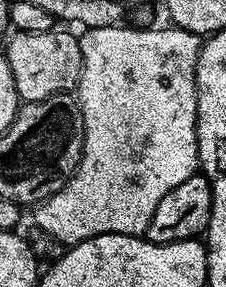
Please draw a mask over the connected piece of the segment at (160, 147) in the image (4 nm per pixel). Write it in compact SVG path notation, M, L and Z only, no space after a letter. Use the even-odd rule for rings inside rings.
M130 25L110 26L109 28L84 29L78 35L81 56L83 57L83 71L79 77L77 87L77 97L79 107L83 113L83 155L79 161L79 167L75 170L75 175L57 192L52 198L46 198L43 202L34 207L34 225L40 226L49 236L61 240L65 244L84 242L90 238L96 238L102 234L133 234L138 235L141 230L142 216L150 216L161 204L161 200L177 184L185 184L189 176L193 176L200 169L199 165L199 145L197 144L197 84L195 83L195 69L199 59L199 48L201 45L200 35L170 28L171 30L155 30L156 28L132 28Z

